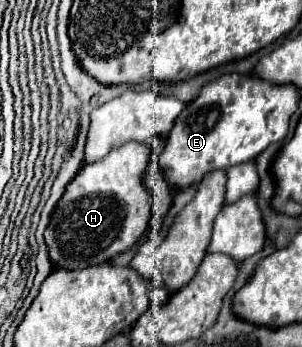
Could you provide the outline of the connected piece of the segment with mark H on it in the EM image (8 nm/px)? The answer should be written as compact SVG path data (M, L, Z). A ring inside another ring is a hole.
M127 142L121 148L111 150L105 158L95 164L85 164L81 172L71 180L63 198L51 214L49 228L45 232L45 242L49 246L51 262L57 268L87 268L113 260L121 252L135 246L135 242L145 234L149 220L153 216L153 200L147 192L145 176L151 162L153 150L145 142Z

